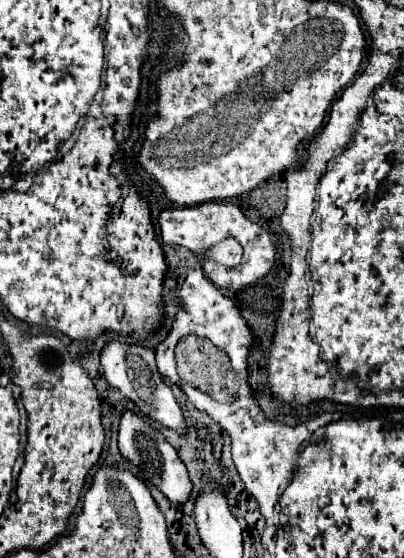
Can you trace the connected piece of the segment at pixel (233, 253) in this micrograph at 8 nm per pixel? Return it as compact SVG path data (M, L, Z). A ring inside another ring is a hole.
M224 238L206 252L200 252L198 258L210 258L214 262L220 262L224 266L238 266L242 260L242 246L236 238Z

